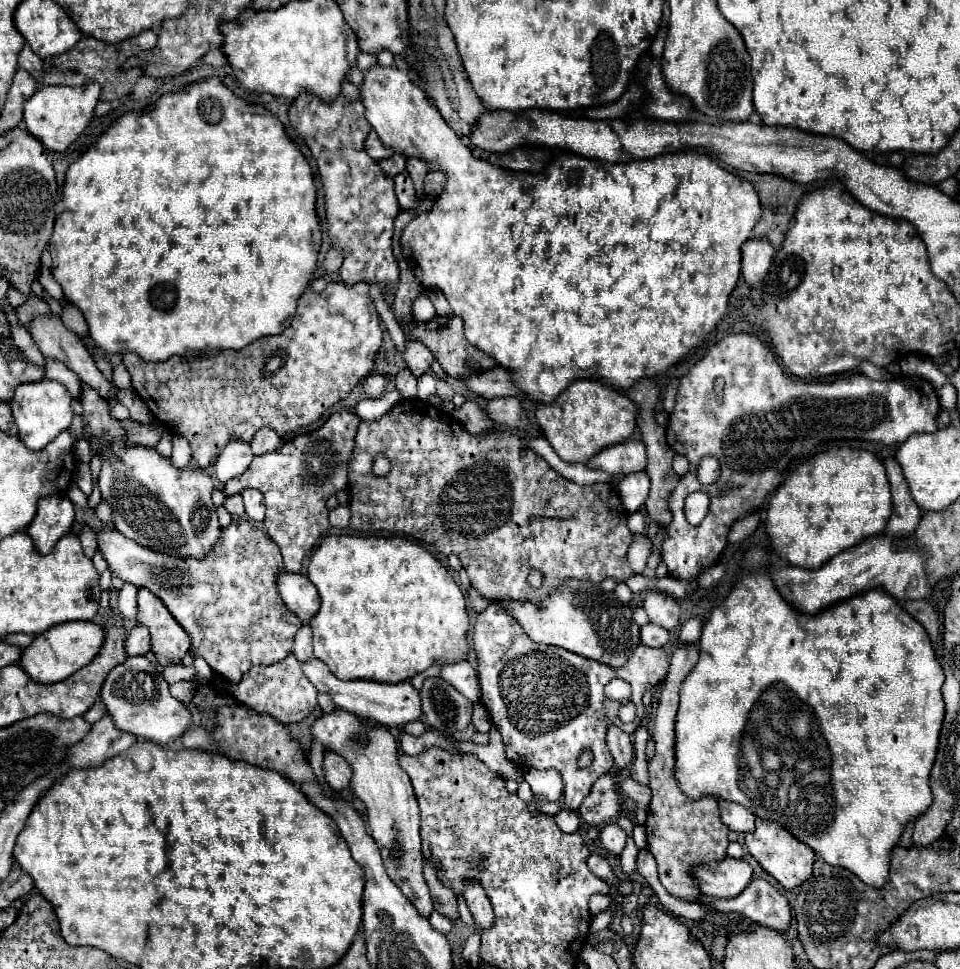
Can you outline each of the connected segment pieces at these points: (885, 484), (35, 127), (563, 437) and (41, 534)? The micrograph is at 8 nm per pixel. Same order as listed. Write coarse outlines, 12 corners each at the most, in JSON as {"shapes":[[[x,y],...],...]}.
{"shapes":[[[829,449],[775,491],[765,529],[817,569],[891,515],[885,467]],[[97,83],[41,87],[25,129],[63,153],[89,125]],[[599,381],[537,407],[565,463],[627,441],[639,407]],[[65,495],[39,501],[25,529],[39,553],[51,553],[73,523]]]}

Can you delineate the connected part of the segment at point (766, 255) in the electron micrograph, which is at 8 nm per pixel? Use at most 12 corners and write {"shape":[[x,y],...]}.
{"shape":[[767,237],[743,245],[747,285],[765,279],[775,249]]}

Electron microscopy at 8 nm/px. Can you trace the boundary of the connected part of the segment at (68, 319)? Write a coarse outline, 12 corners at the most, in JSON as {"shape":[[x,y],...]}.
{"shape":[[63,301],[61,319],[67,329],[87,337],[83,313],[69,301]]}

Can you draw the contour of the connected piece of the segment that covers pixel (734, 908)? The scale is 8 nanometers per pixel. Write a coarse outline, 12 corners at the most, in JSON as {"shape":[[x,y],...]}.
{"shape":[[765,879],[735,899],[701,897],[719,913],[789,931],[787,899]]}

